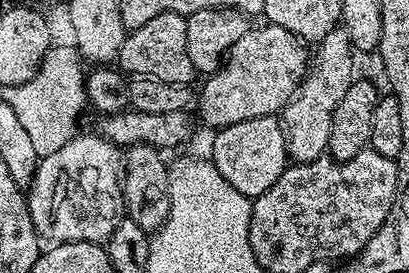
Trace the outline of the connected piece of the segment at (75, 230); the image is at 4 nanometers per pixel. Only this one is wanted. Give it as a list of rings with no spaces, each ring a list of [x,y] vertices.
[[[80,132],[75,135],[65,148],[58,152],[49,152],[49,156],[40,158],[39,166],[26,191],[29,216],[33,220],[33,228],[40,239],[52,238],[52,243],[60,242],[98,242],[106,244],[109,236],[113,236],[113,228],[124,217],[123,188],[121,185],[121,150],[114,142],[108,142],[94,133]]]

